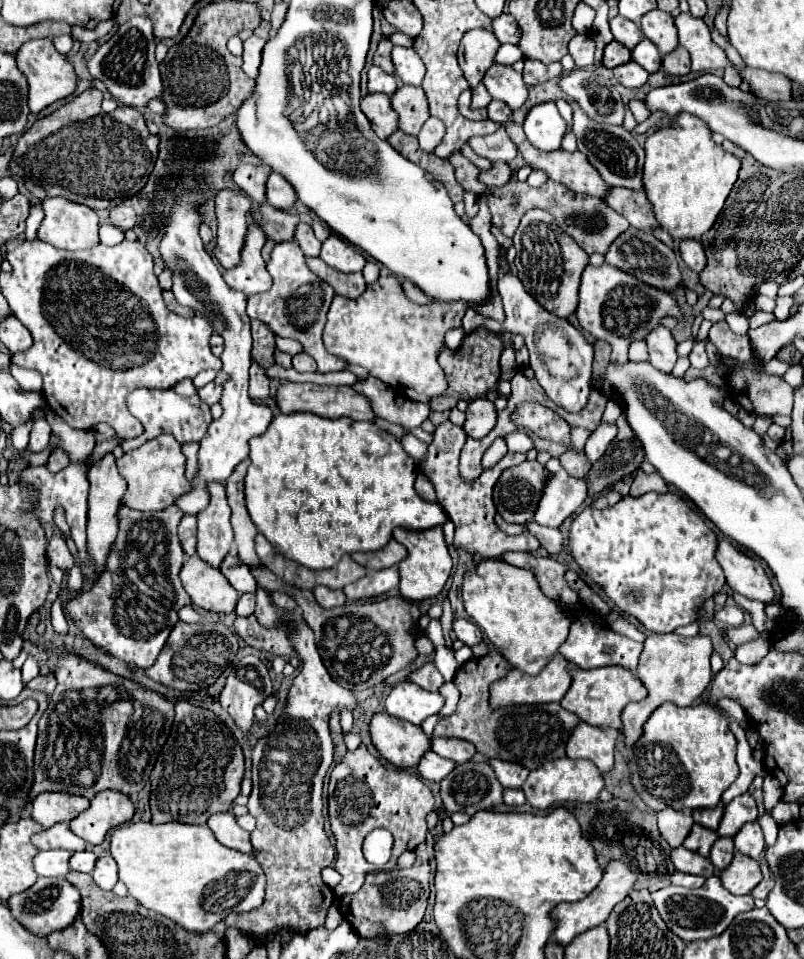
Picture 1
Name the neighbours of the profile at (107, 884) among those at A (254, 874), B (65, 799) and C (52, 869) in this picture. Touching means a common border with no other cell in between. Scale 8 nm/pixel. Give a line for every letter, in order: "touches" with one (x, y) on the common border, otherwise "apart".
A: touches (116, 864)
B: apart
C: apart

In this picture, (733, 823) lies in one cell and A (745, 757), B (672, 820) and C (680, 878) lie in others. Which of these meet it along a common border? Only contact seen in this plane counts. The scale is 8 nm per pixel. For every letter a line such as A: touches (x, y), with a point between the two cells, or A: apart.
A: touches (735, 797)
B: apart
C: apart

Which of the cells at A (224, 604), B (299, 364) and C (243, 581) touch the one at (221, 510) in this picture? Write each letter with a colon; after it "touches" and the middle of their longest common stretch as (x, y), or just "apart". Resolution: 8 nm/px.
A: touches (205, 561)
B: apart
C: touches (223, 557)

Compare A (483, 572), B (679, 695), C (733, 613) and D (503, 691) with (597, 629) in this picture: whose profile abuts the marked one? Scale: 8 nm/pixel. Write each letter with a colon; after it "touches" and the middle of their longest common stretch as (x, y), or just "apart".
A: touches (567, 635)
B: touches (639, 657)
C: apart
D: touches (564, 657)

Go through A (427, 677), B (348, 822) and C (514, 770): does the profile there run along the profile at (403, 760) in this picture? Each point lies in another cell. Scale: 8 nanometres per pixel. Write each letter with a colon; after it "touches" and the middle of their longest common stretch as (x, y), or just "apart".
A: apart
B: touches (403, 767)
C: apart

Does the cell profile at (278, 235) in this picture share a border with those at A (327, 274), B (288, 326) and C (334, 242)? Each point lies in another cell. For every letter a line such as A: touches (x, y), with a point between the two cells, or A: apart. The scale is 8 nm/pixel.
A: apart
B: touches (285, 241)
C: apart

